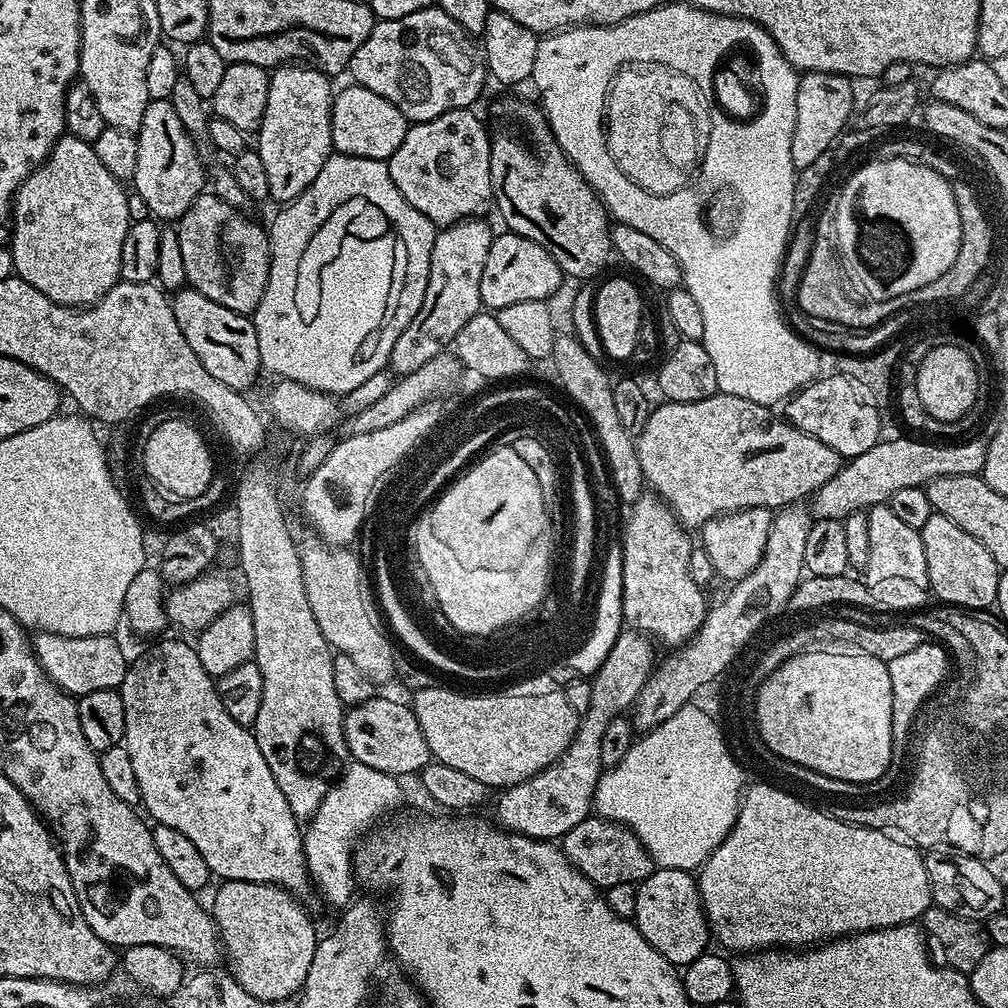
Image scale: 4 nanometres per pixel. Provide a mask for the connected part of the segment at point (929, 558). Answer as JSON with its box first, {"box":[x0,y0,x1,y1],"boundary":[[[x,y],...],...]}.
{"box":[918,515,1001,610],"boundary":[[[932,515],[926,521],[926,526],[918,529],[922,538],[922,546],[926,550],[926,570],[928,571],[928,586],[937,601],[961,610],[991,609],[998,594],[998,578],[1001,574],[1000,565],[994,562],[990,550],[978,542],[962,526],[950,522],[945,516]]]}

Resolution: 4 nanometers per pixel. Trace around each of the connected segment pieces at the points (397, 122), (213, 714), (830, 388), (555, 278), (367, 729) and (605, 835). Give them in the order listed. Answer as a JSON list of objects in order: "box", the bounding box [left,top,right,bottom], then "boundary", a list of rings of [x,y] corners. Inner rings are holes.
[{"box":[332,82,410,162],"boundary":[[[355,82],[349,85],[349,88],[344,88],[341,92],[339,89],[332,97],[332,147],[341,156],[374,158],[387,162],[394,154],[394,150],[402,146],[402,138],[406,138],[410,122],[400,113],[398,106],[386,102],[386,98],[378,98],[374,90],[366,90],[361,84]]]},{"box":[118,639,310,894],"boundary":[[[157,639],[153,648],[148,648],[137,660],[133,659],[128,666],[128,673],[124,676],[118,689],[122,698],[122,706],[126,710],[126,730],[122,747],[130,754],[130,763],[134,765],[134,774],[138,777],[140,804],[149,817],[153,816],[156,824],[170,826],[170,830],[178,830],[178,834],[186,834],[194,846],[198,846],[198,854],[206,858],[206,866],[210,866],[213,877],[221,881],[245,880],[259,884],[277,884],[279,888],[293,894],[301,894],[310,888],[308,862],[304,853],[304,838],[301,821],[290,810],[290,802],[278,790],[278,782],[274,782],[274,774],[270,774],[270,766],[266,766],[266,758],[262,758],[262,750],[258,750],[252,728],[243,728],[230,714],[226,714],[226,706],[222,706],[222,698],[216,692],[214,677],[198,662],[198,654],[191,643],[184,640]]]},{"box":[786,375,882,458],"boundary":[[[821,375],[795,393],[787,401],[786,407],[788,407],[787,423],[810,434],[810,438],[818,438],[818,442],[826,442],[826,446],[830,446],[830,450],[834,450],[842,458],[866,454],[870,446],[880,443],[882,439],[881,409],[863,400],[856,393],[856,387],[841,376]]]},{"box":[481,230,566,310],"boundary":[[[507,230],[493,235],[492,245],[486,254],[486,266],[482,270],[481,305],[488,310],[499,310],[506,306],[514,306],[514,302],[551,301],[551,296],[566,280],[564,272],[550,258],[550,254],[538,242],[530,242],[530,238],[522,238],[516,232]]]},{"box":[344,694,433,777],"boundary":[[[377,694],[362,704],[353,704],[344,714],[344,733],[349,757],[358,763],[365,763],[371,769],[384,771],[388,775],[398,777],[411,772],[420,773],[433,759],[433,754],[426,746],[426,738],[422,738],[422,726],[418,726],[418,718],[411,707],[387,701]]]},{"box":[562,814,654,890],"boundary":[[[590,814],[574,830],[562,838],[564,857],[576,867],[585,878],[601,890],[623,884],[640,885],[654,870],[652,855],[646,846],[623,824],[605,820],[599,814]]]}]

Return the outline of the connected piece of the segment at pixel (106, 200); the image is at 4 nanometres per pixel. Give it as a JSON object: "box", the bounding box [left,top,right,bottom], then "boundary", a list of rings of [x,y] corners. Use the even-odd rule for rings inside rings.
{"box":[10,134,130,308],"boundary":[[[67,134],[61,136],[58,143],[52,147],[52,153],[49,154],[47,160],[43,164],[39,164],[36,169],[20,184],[12,205],[11,228],[10,228],[10,251],[12,254],[12,266],[15,275],[21,276],[26,282],[30,282],[30,286],[34,286],[34,290],[46,294],[46,298],[50,298],[50,302],[58,302],[67,308],[86,308],[97,304],[103,296],[110,291],[111,288],[120,280],[120,263],[122,262],[122,238],[126,238],[126,230],[130,223],[130,210],[126,210],[126,198],[128,192],[125,185],[114,178],[110,174],[110,170],[106,170],[106,166],[102,166],[101,160],[98,158],[95,147],[89,141],[80,140],[76,136]]]}

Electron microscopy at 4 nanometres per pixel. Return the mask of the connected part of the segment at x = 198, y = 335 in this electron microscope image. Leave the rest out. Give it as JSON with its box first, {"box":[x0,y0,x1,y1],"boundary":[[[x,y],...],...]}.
{"box":[171,286,262,392],"boundary":[[[191,286],[181,288],[171,297],[171,302],[178,330],[182,330],[186,342],[190,342],[190,350],[194,350],[198,362],[202,362],[202,366],[206,366],[206,370],[210,370],[210,374],[214,374],[218,382],[226,382],[226,386],[230,386],[236,392],[248,390],[248,387],[255,382],[256,375],[261,375],[262,372],[258,354],[258,334],[251,319],[245,313],[226,310],[226,306],[218,306],[218,302],[206,298],[206,294]]]}

